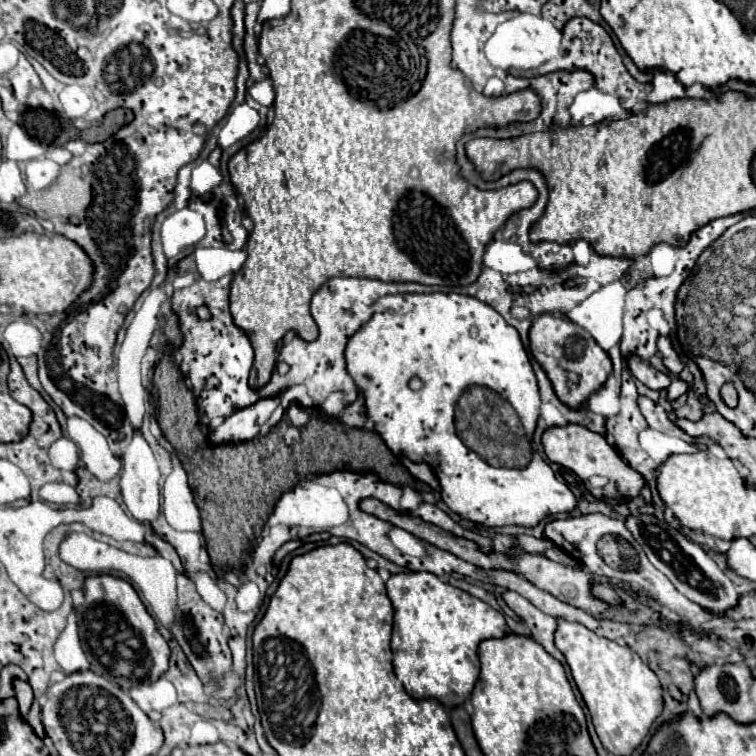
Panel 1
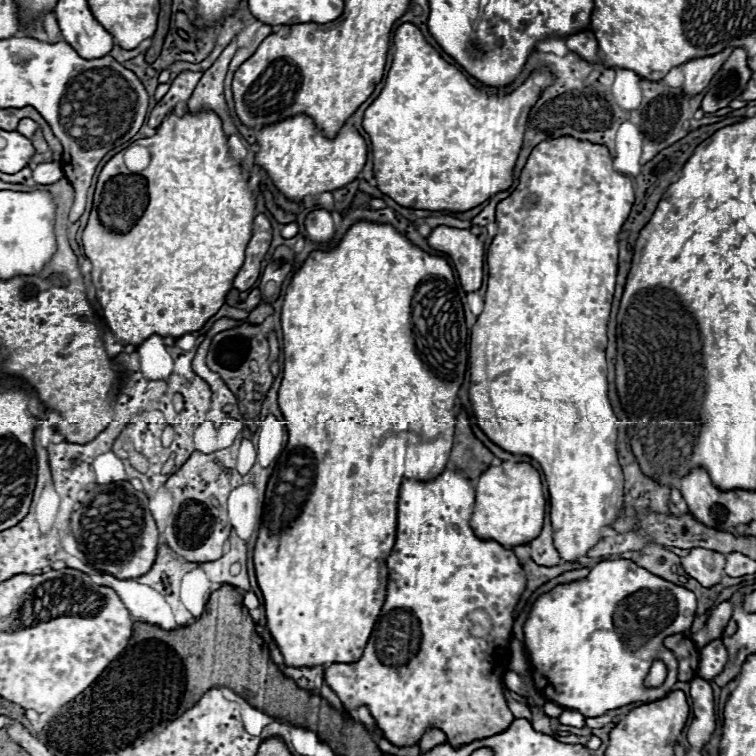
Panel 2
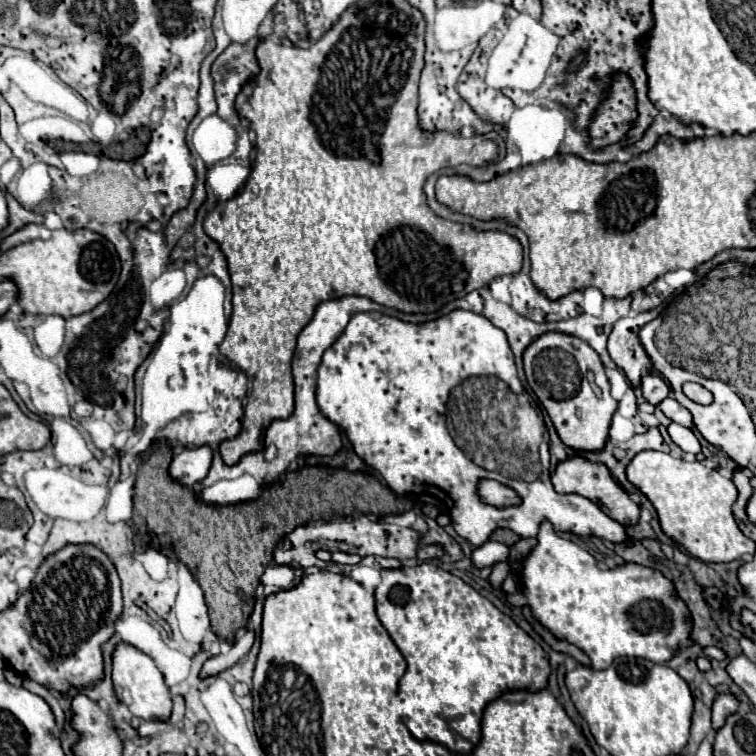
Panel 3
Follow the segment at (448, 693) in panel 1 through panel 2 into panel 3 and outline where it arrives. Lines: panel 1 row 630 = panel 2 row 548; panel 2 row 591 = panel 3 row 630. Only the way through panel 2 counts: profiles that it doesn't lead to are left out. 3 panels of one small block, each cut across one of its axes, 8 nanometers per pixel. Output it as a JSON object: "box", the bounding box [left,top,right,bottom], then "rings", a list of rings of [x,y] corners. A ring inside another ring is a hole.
{"box":[374,564,548,752],"rings":[[[432,564],[382,570],[382,582],[374,594],[378,618],[408,664],[398,684],[398,700],[402,706],[402,722],[414,738],[434,740],[456,752],[472,752],[480,740],[480,720],[490,700],[504,690],[540,690],[548,684],[548,654],[542,646],[510,616],[450,572]]]}

